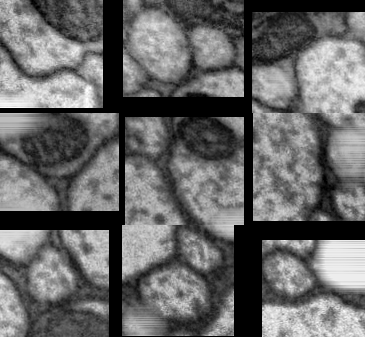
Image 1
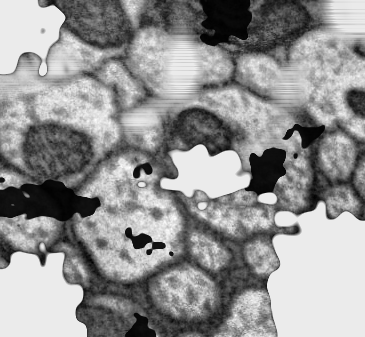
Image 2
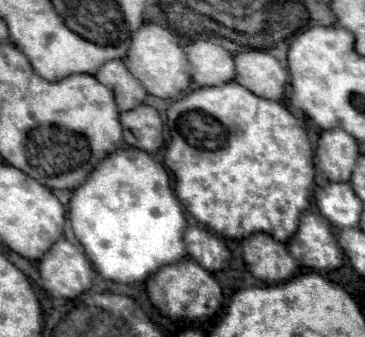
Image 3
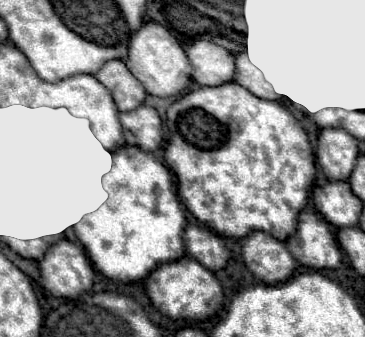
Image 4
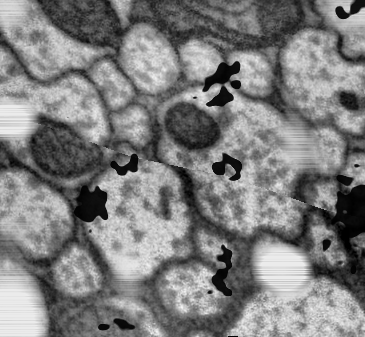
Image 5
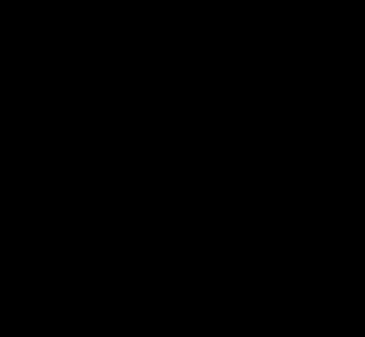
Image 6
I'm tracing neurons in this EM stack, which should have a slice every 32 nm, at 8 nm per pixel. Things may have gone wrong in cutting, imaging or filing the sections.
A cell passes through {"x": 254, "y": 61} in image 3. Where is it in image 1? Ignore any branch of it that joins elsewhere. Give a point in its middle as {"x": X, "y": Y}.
{"x": 273, "y": 83}

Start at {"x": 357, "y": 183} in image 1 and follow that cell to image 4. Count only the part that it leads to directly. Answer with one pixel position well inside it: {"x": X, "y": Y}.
{"x": 334, "y": 200}

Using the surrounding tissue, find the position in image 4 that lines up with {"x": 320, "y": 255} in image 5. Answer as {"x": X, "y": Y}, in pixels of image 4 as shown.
{"x": 310, "y": 253}

